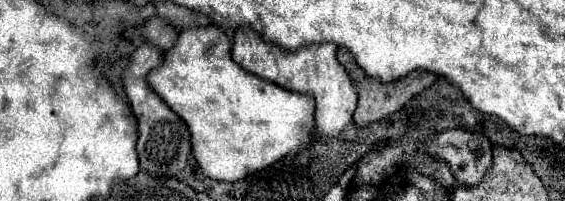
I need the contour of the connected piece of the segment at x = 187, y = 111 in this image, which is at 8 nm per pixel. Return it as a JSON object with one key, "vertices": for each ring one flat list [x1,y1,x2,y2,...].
{"vertices":[[193,27,177,35,175,45,165,51,165,61,149,73,147,83,151,89,175,111,189,127,191,149,201,171,217,181,239,181,245,175,261,171,281,157,307,147,313,141,313,97,287,91,271,81,247,73,231,59,231,43,223,29]]}

